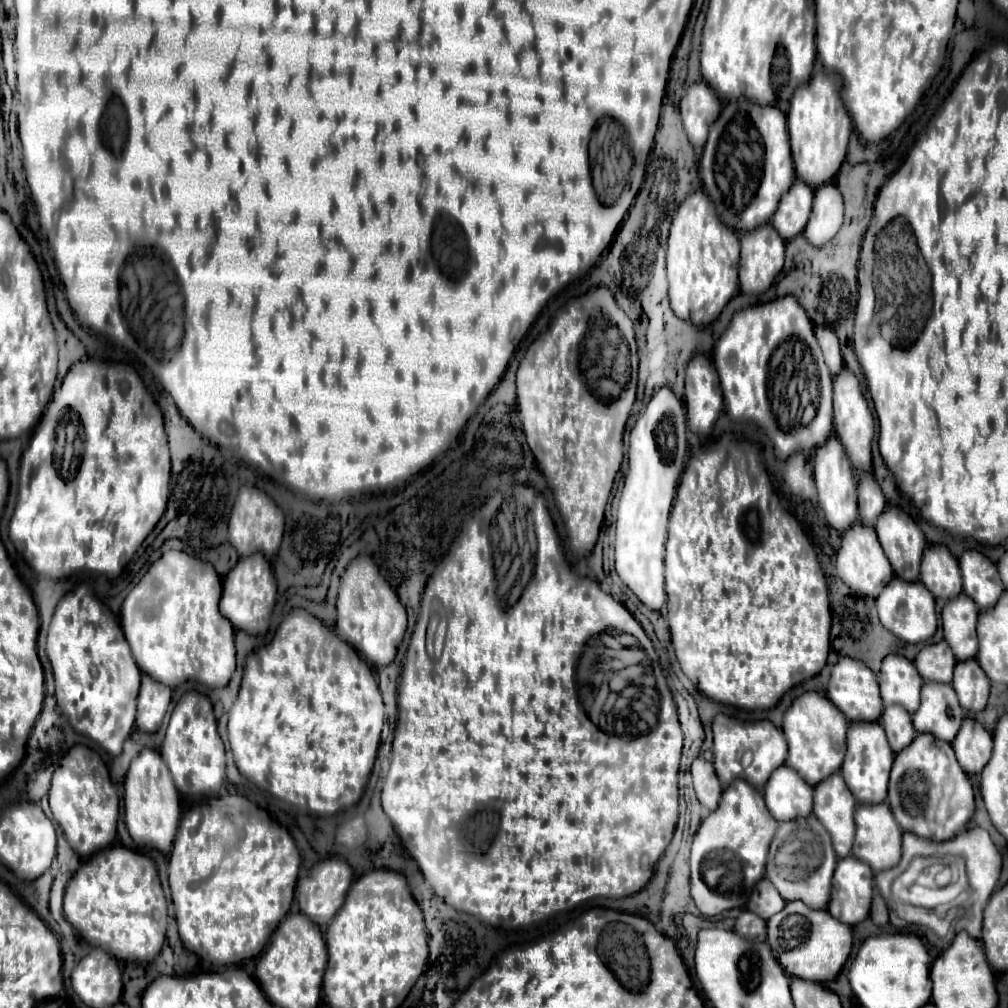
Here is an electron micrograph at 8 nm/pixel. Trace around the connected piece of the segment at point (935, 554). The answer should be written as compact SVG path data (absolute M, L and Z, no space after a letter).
M942 544L928 546L920 566L920 582L936 596L950 600L962 592L958 560Z

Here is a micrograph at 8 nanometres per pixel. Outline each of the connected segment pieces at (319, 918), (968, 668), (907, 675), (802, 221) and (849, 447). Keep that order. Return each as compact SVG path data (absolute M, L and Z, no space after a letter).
M326 858L326 860L318 860L306 878L302 878L296 886L296 900L300 904L300 912L304 912L308 918L312 918L312 922L316 922L318 926L326 926L332 916L340 910L346 892L352 884L354 872L350 868L350 864L346 860L340 858Z
M970 658L956 664L952 688L956 690L962 708L978 712L988 702L990 680L986 678L984 670L980 670L980 664L974 658Z
M888 654L882 660L882 668L878 672L880 694L884 706L902 704L910 714L914 714L920 706L920 688L924 678L920 678L916 666L898 654Z
M796 180L792 188L782 196L778 210L772 216L772 226L784 240L790 240L804 232L812 210L812 200L814 190L810 186L804 186L800 180Z
M844 366L844 374L838 374L834 378L834 430L848 452L852 468L858 474L864 470L870 470L872 468L870 444L872 444L872 436L874 436L874 416L862 394L858 378L846 366Z

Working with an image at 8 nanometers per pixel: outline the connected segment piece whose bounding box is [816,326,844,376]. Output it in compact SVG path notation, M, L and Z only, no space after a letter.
M818 326L818 328L816 328L816 338L818 338L818 344L820 344L820 348L822 348L826 366L828 366L830 372L836 376L836 374L840 372L840 368L844 366L844 360L842 360L842 354L840 354L840 346L838 346L836 334L834 334L832 330L828 330L828 328Z

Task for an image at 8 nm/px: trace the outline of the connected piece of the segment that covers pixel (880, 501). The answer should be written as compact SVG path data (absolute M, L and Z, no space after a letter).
M872 472L860 474L858 478L858 498L860 498L860 522L866 526L874 526L878 516L886 508L886 498L882 494L882 488L878 486Z

